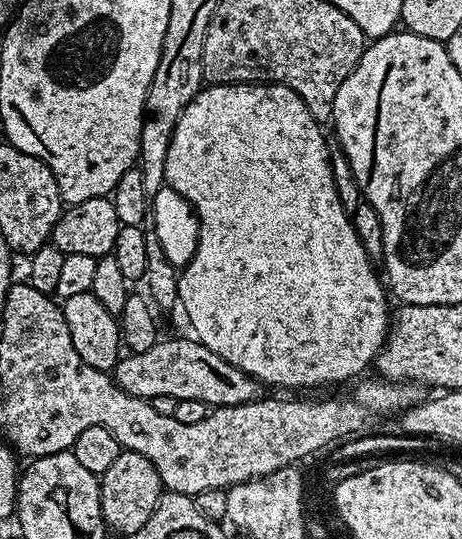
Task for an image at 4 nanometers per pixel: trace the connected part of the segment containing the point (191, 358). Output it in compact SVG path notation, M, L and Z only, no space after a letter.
M194 337L167 338L155 342L146 352L128 353L115 365L115 383L129 396L152 399L157 396L173 396L181 400L201 400L208 407L244 406L264 397L264 387L255 378L250 378L241 368L221 360L217 352L205 348Z

